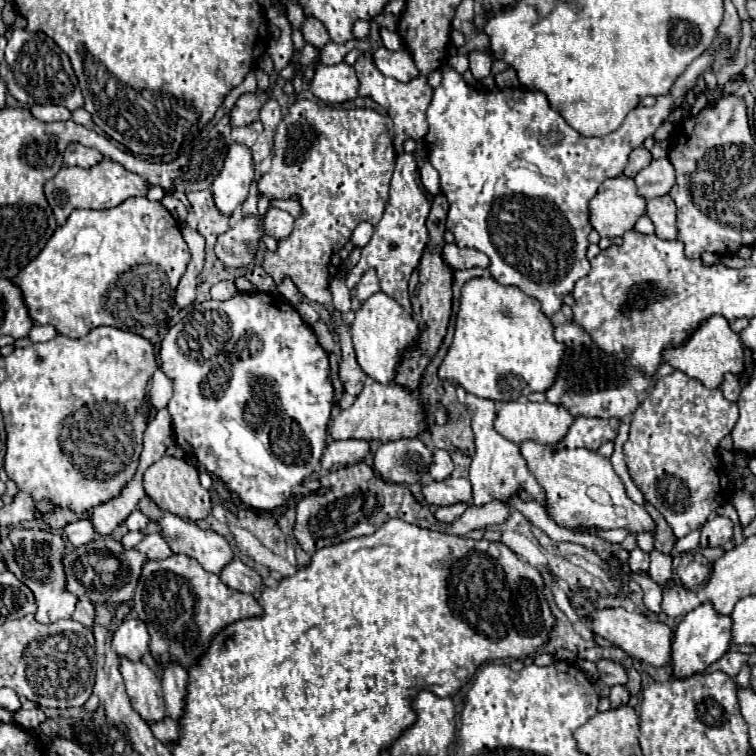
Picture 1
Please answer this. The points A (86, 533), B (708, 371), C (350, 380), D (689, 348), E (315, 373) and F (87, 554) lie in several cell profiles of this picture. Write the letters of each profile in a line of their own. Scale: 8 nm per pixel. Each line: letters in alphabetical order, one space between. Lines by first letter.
A
B D
C
E
F

